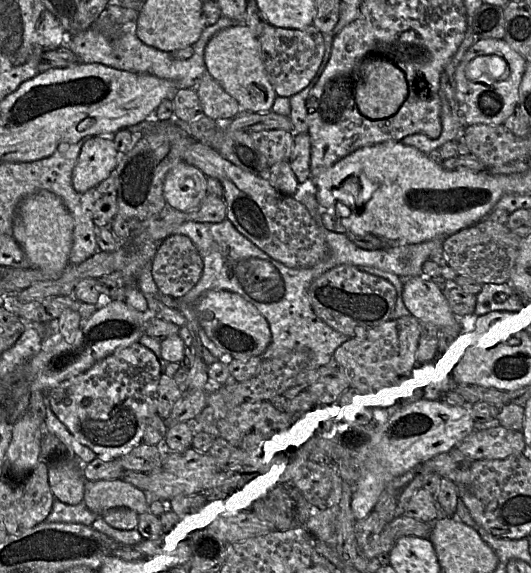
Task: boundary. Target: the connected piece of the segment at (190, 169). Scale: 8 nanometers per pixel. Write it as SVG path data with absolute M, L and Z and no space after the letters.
M181 161L165 177L163 194L166 204L179 211L195 208L208 194L207 178L199 168Z

